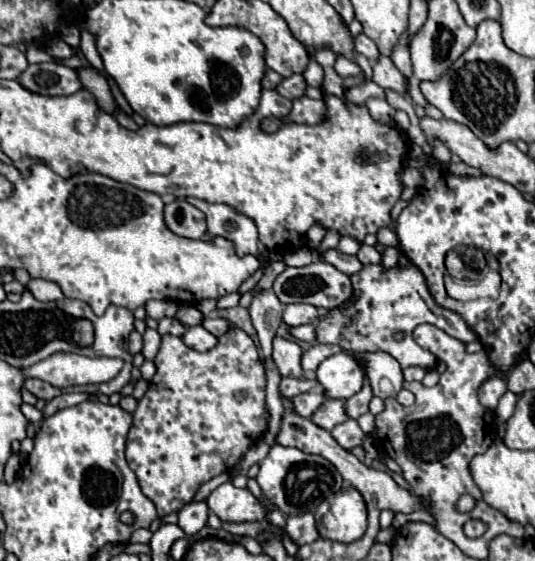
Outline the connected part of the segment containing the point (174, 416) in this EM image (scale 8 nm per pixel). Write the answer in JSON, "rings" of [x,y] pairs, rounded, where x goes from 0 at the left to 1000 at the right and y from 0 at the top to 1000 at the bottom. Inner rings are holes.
{"rings":[[[430,579],[430,586],[407,601],[404,619],[385,629],[348,619],[336,601],[307,597],[288,647],[292,668],[284,672],[269,708],[258,715],[250,750],[236,779],[236,822],[254,843],[265,879],[288,893],[295,918],[310,922],[355,897],[378,861],[411,847],[411,822],[419,840],[441,832],[449,815],[493,772],[501,750],[493,701],[497,672],[490,636],[475,608],[437,579]]]}

